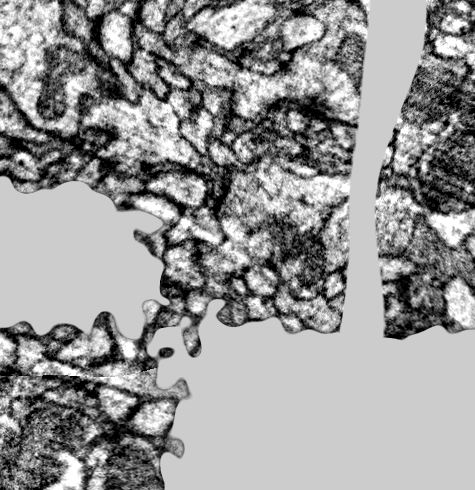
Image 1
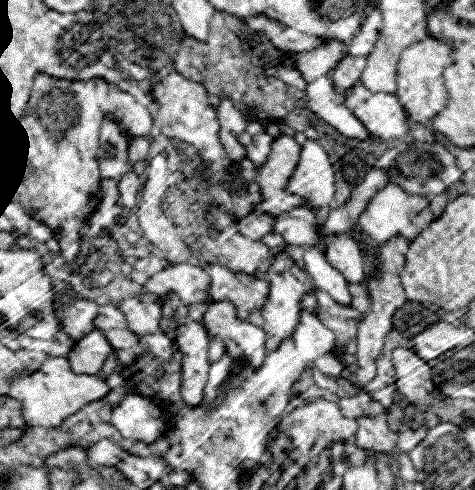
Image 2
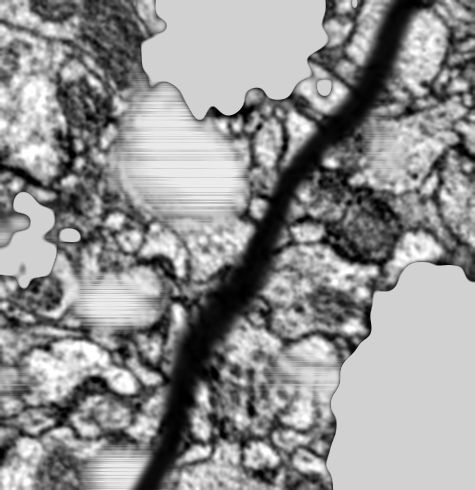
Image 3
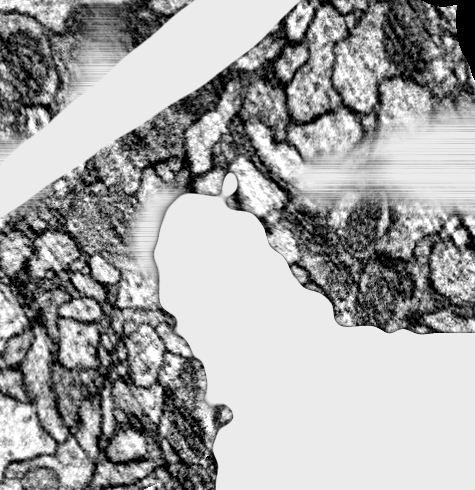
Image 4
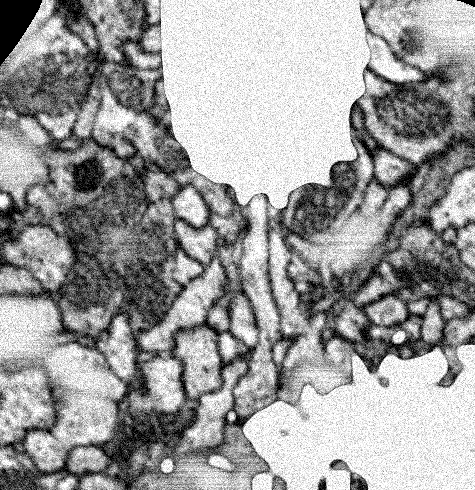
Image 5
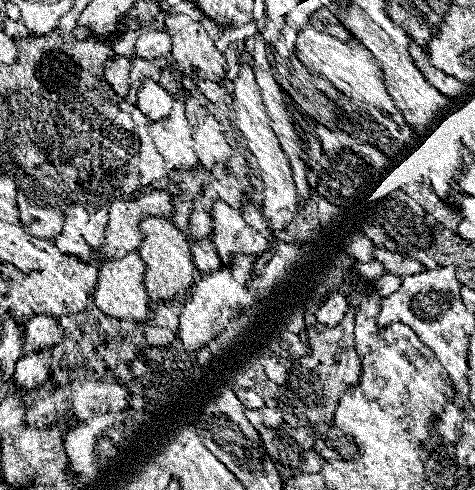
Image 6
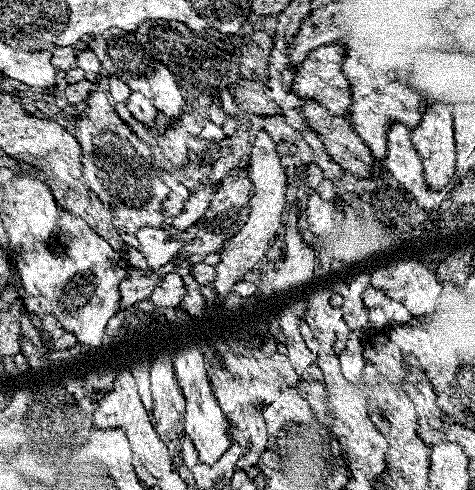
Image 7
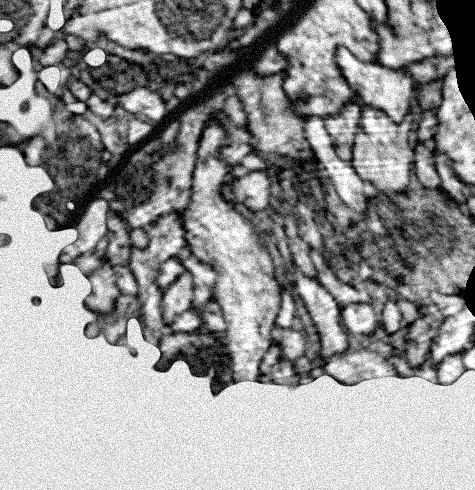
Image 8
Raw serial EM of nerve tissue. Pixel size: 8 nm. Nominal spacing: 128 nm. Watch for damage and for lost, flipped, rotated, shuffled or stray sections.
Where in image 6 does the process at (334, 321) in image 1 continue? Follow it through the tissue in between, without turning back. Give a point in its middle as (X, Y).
(167, 257)

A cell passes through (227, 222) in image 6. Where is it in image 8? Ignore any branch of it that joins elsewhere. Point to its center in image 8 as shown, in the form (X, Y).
(254, 191)

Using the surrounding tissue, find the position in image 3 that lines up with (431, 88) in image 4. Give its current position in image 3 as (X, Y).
(453, 34)

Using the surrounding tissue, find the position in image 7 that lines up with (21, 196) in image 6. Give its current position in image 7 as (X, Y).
(454, 146)

